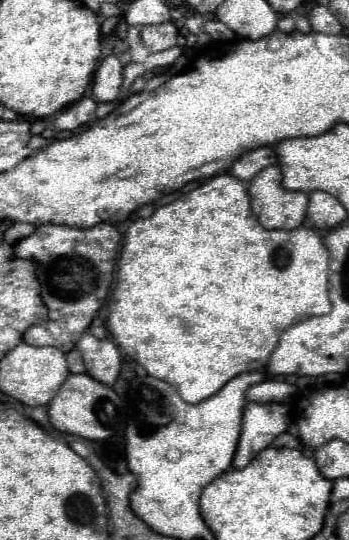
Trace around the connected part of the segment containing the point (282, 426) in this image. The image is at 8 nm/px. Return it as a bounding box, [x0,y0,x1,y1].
[234,403,288,467]

